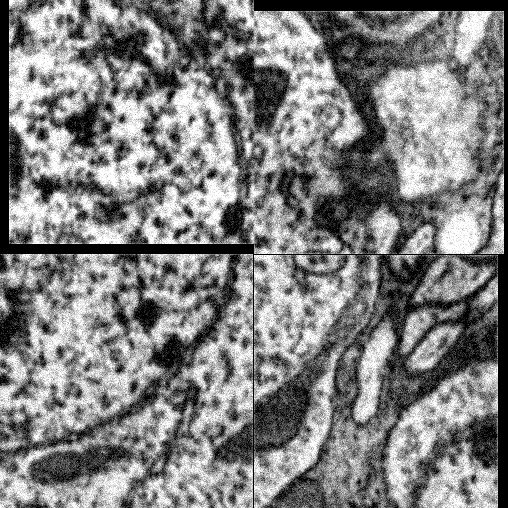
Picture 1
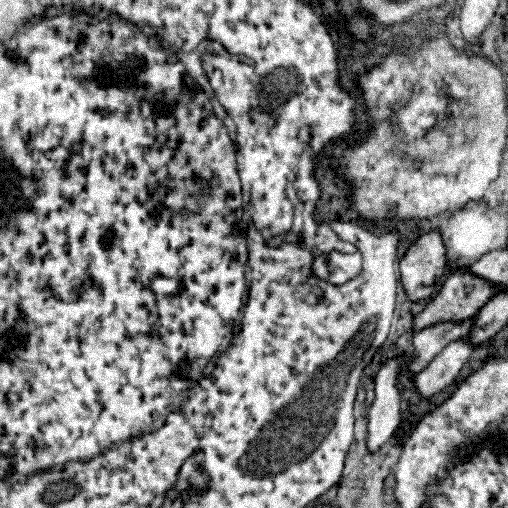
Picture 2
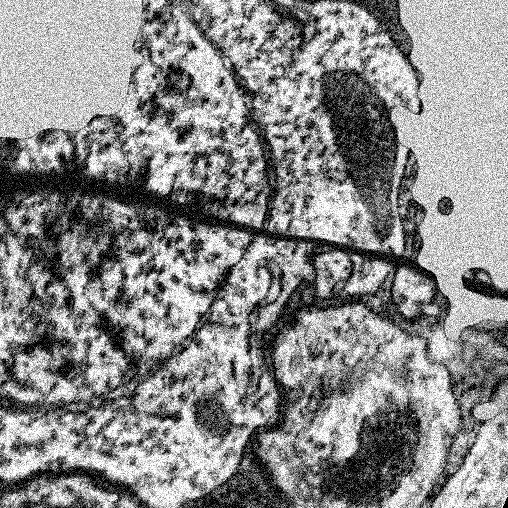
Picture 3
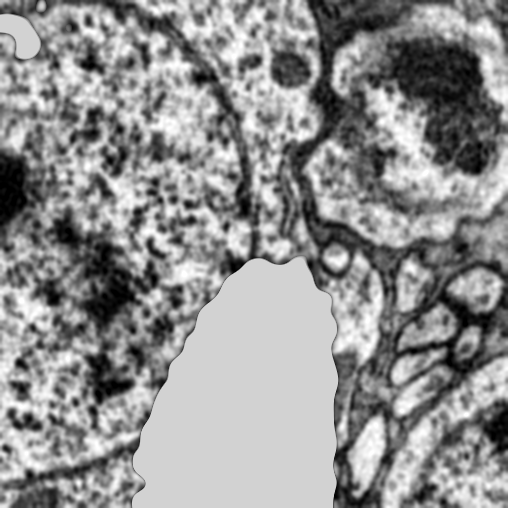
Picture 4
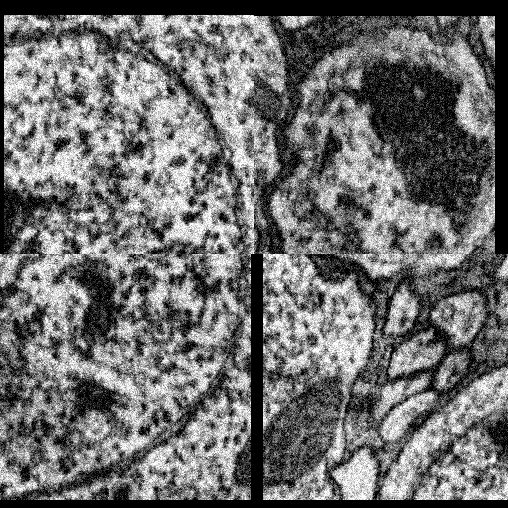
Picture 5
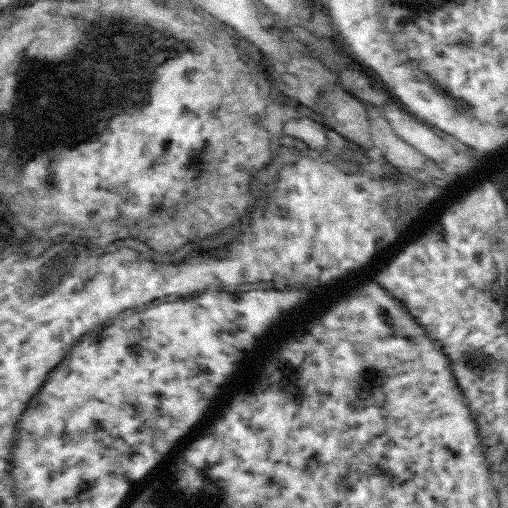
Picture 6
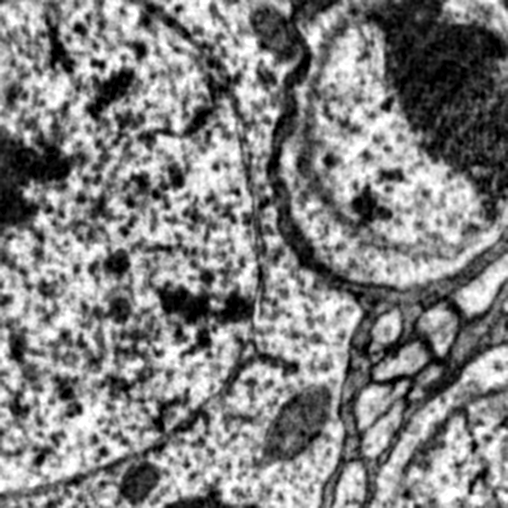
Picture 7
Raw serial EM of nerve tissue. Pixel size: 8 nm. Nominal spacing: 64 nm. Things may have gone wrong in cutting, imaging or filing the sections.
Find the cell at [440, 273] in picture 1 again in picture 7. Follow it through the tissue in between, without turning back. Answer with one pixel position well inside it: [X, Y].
[409, 361]

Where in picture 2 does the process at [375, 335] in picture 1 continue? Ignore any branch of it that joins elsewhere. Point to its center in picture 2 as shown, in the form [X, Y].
[384, 420]

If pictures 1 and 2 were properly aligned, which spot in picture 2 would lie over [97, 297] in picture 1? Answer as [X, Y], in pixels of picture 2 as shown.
[107, 314]

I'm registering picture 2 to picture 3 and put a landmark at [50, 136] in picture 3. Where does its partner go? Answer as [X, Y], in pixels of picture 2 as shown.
[13, 305]

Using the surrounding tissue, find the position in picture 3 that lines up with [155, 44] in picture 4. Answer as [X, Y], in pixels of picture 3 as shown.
[79, 391]

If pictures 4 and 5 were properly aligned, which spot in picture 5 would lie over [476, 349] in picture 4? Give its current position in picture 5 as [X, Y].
[473, 364]

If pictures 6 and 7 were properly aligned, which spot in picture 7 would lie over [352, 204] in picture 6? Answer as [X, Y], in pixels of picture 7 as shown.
[328, 346]

